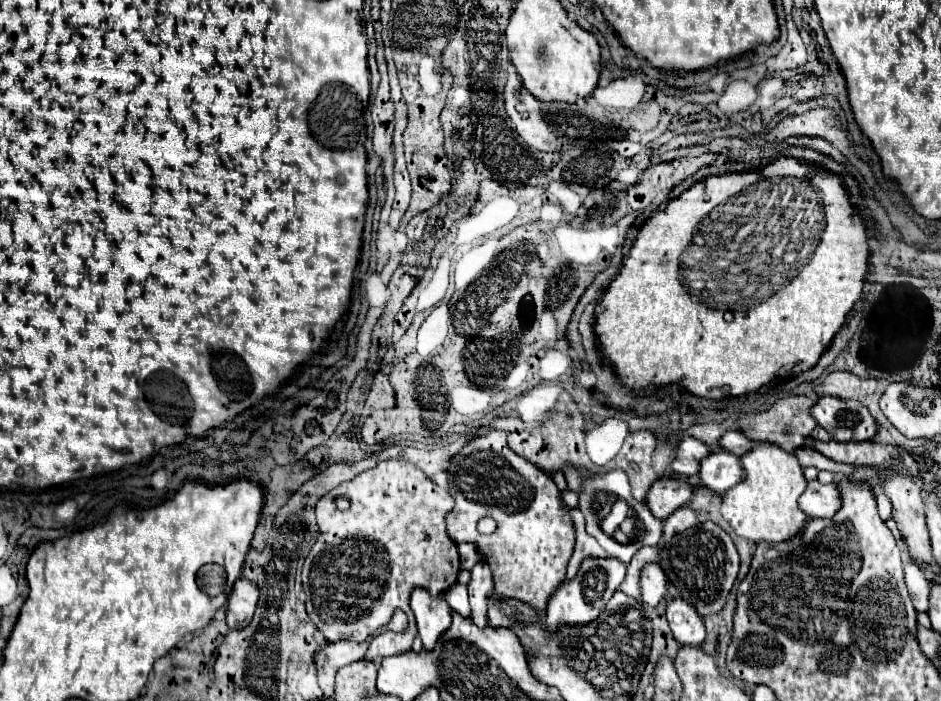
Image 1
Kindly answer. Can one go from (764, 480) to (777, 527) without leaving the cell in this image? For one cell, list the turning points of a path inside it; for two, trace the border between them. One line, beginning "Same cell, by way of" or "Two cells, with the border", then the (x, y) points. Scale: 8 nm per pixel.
Same cell, by way of (768, 503)

